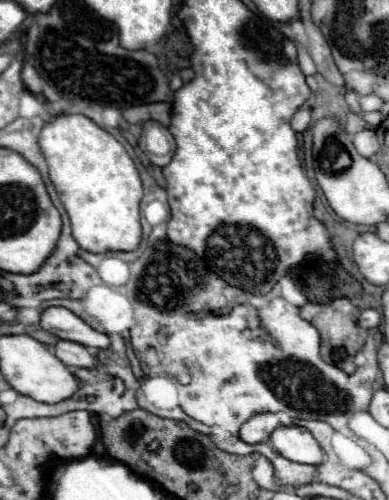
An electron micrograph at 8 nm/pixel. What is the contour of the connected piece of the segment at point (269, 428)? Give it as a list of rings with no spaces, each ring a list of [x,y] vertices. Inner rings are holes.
[[[261,413],[261,415],[255,415],[251,417],[239,431],[241,439],[249,445],[257,445],[257,443],[263,443],[269,439],[269,435],[281,427],[281,421],[275,413]]]

